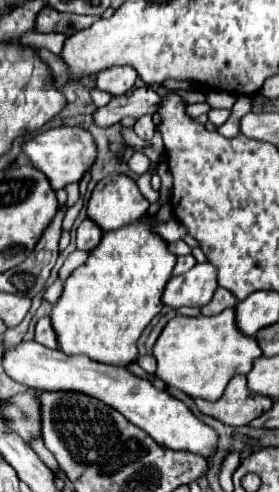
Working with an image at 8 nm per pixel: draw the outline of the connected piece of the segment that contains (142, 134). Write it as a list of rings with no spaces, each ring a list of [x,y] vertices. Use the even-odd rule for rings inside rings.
[[[147,114],[147,116],[137,118],[137,122],[135,122],[133,130],[135,130],[135,134],[137,134],[139,138],[149,140],[149,138],[153,136],[153,132],[155,132],[155,122],[153,122],[153,116],[151,116],[151,114]]]

